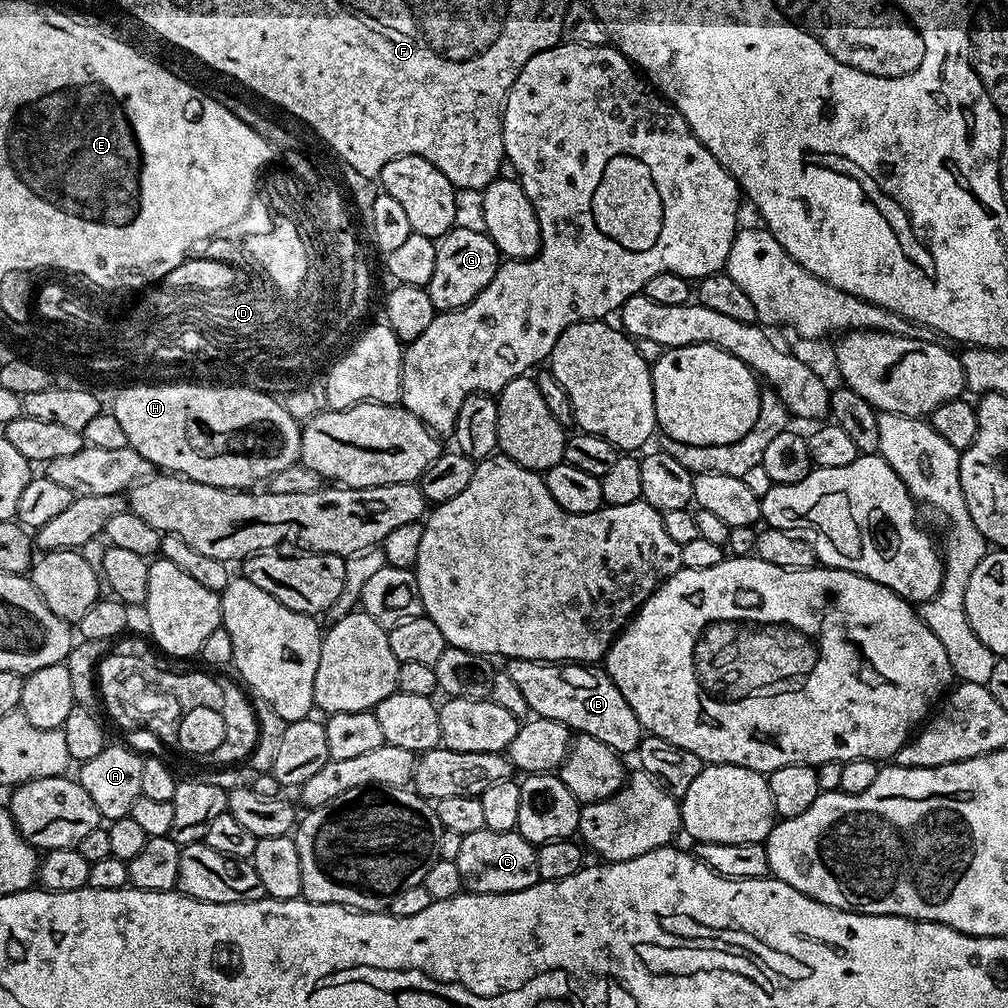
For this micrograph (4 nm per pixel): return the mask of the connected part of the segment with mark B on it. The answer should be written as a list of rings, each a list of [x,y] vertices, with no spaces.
[[[508,660],[506,670],[526,697],[529,713],[562,722],[573,733],[598,738],[598,742],[606,742],[606,746],[621,754],[639,749],[642,729],[638,714],[630,710],[630,702],[622,698],[622,690],[614,686],[607,672],[579,662],[542,660]]]

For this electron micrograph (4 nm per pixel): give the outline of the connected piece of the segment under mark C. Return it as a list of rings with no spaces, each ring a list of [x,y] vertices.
[[[489,828],[474,830],[474,834],[460,837],[456,859],[458,874],[462,874],[464,888],[472,894],[502,894],[526,890],[541,881],[536,849],[537,845],[522,838],[517,831],[499,832]]]

